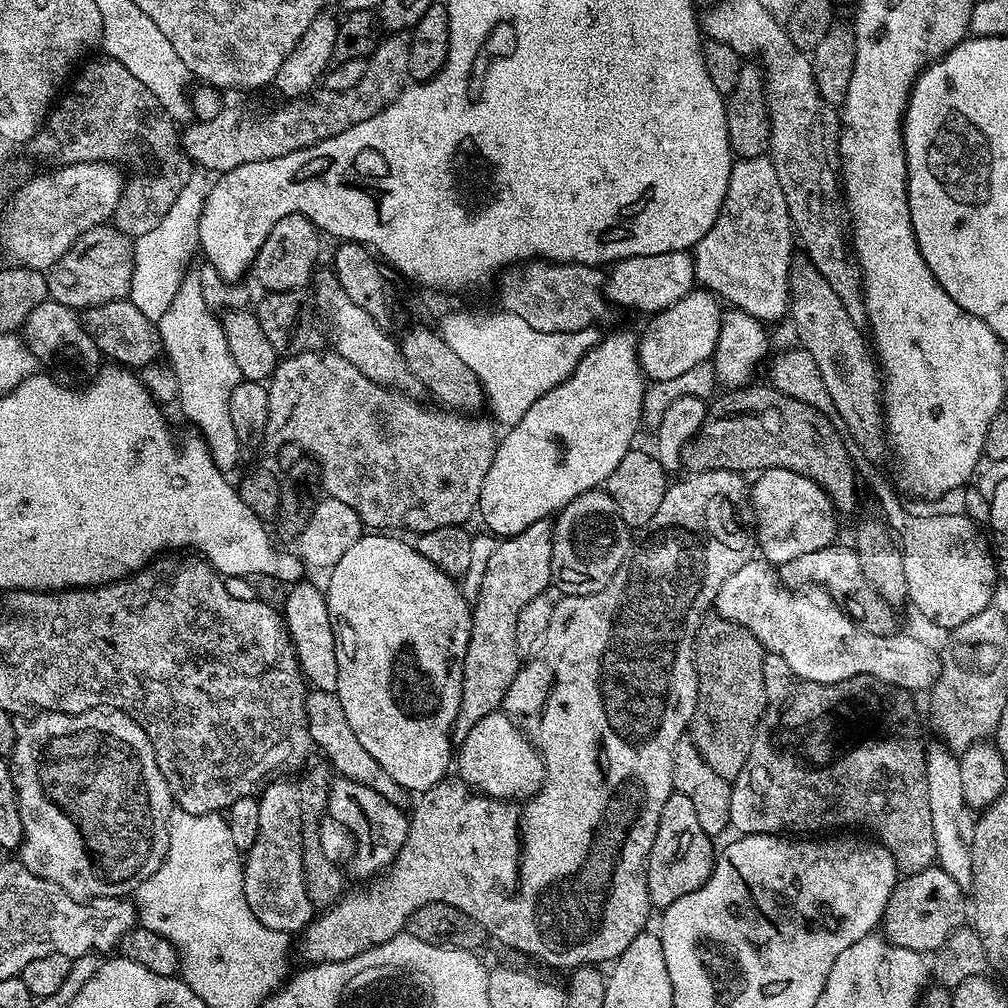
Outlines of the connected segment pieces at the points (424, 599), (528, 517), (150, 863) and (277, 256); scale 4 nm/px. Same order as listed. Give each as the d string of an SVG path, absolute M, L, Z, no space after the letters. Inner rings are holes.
M361 535L360 540L354 542L354 546L350 546L350 550L346 550L346 554L342 554L342 558L338 558L336 565L327 573L326 595L338 658L338 686L335 693L342 702L342 710L346 710L346 722L350 722L350 730L354 730L354 735L370 753L370 758L374 758L374 762L378 762L378 766L382 766L382 770L386 770L386 774L390 774L390 778L398 782L398 786L402 786L409 794L419 794L427 792L438 781L445 779L454 760L452 727L456 721L458 706L462 702L462 674L472 633L472 609L470 601L460 593L460 584L453 577L442 574L442 570L438 570L434 562L426 562L426 558L422 558L422 554L409 541L407 544L396 536L399 535Z
M635 331L633 333L612 332L609 336L607 333L584 355L578 362L578 366L565 380L558 386L554 386L554 390L542 394L542 398L538 398L538 402L534 402L534 406L530 406L530 410L526 410L526 414L522 414L522 418L518 423L511 425L505 431L508 432L505 436L503 433L502 439L497 443L494 458L490 462L490 470L486 470L486 478L482 482L478 505L478 516L484 519L484 524L488 527L485 529L491 535L497 538L507 538L518 534L522 530L526 530L526 526L534 526L534 522L555 517L560 509L565 508L571 500L578 498L583 492L599 489L610 478L610 474L618 466L618 462L622 461L625 454L634 448L632 439L635 438L636 431L640 428L640 418L642 419L642 415L644 414L644 391L646 389L646 377L640 370L640 359L636 353L637 343L638 336Z
M95 708L86 710L82 714L66 714L65 712L45 712L37 711L36 716L29 720L15 721L16 741L12 747L10 757L10 767L12 770L12 781L16 791L16 801L18 802L18 814L22 814L22 830L24 831L24 841L20 843L18 849L19 863L23 864L30 874L38 878L46 878L46 882L54 882L66 894L70 894L75 900L85 902L95 902L101 898L120 898L125 894L135 893L136 887L162 862L168 853L168 823L174 811L174 801L172 792L168 788L166 778L162 778L162 770L158 770L158 762L154 754L154 746L142 730L142 726L132 716L127 716L119 708Z
M302 214L278 218L250 265L251 275L256 275L256 280L264 287L265 293L295 292L303 289L303 284L307 285L313 279L314 269L318 264L316 255L320 252L320 239L321 233Z

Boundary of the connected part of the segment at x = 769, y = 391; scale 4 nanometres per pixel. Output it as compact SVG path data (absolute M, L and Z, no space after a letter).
M767 383L755 384L725 391L723 393L725 396L717 395L708 404L708 413L702 426L680 453L681 465L685 469L688 467L689 473L708 472L712 468L741 474L749 474L748 472L759 474L766 468L794 470L794 474L802 474L814 481L832 499L832 507L837 513L854 511L856 508L856 468L852 465L852 456L848 453L849 445L841 429L835 423L832 425L830 422L832 420L814 406L799 401L798 398L788 397Z

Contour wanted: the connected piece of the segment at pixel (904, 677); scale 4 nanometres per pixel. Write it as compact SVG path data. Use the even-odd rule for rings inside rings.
M753 558L746 562L742 570L730 574L730 578L722 582L722 590L718 590L716 595L714 612L730 622L738 622L738 626L746 626L746 630L758 638L765 653L778 654L782 662L794 670L794 674L810 682L834 684L855 676L872 676L893 688L903 688L909 694L917 694L923 688L924 691L931 689L940 673L940 656L930 645L912 636L879 636L862 630L826 589L815 586L803 590L786 588L778 579L777 569L763 558Z

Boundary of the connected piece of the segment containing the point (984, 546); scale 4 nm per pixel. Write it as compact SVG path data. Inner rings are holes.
M872 474L868 478L870 488L876 496L883 513L885 523L895 533L903 554L906 588L910 604L930 622L951 630L957 628L968 618L974 618L982 610L991 607L994 596L994 584L998 581L998 562L995 558L987 535L981 533L981 527L963 512L957 514L930 514L928 516L911 516L904 508L901 493L895 485L880 474Z

